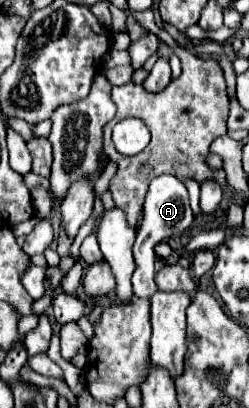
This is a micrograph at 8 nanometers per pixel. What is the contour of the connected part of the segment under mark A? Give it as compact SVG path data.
M161 174L151 180L149 192L145 198L145 216L143 222L137 230L137 242L133 246L133 256L135 256L135 272L133 272L133 294L141 298L151 298L153 292L157 290L157 284L153 284L153 274L155 274L155 246L163 240L169 240L173 236L181 236L193 226L193 212L189 208L189 194L187 188L181 180L177 180L171 174Z

